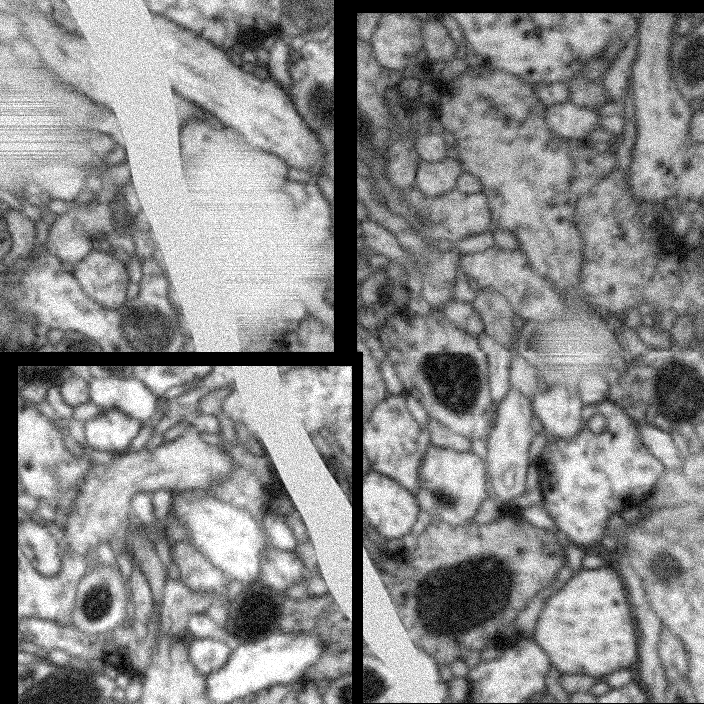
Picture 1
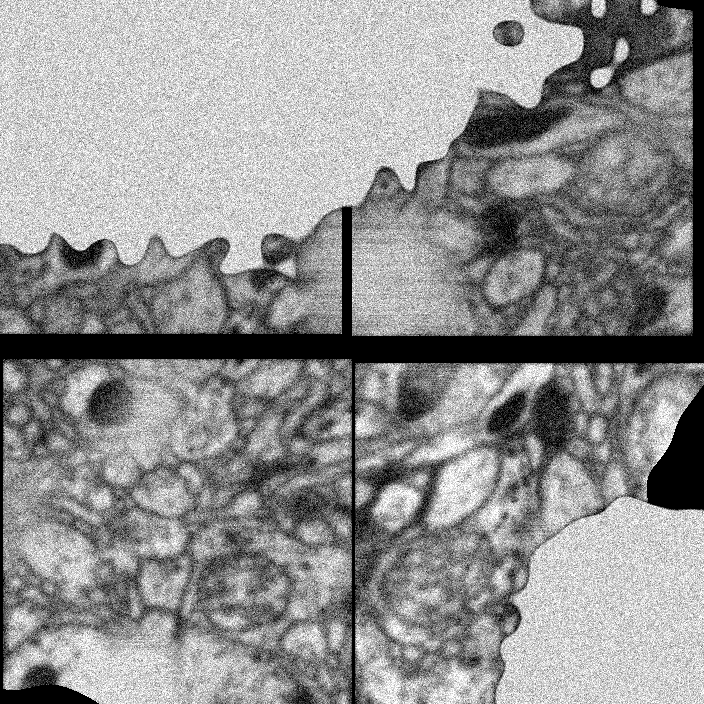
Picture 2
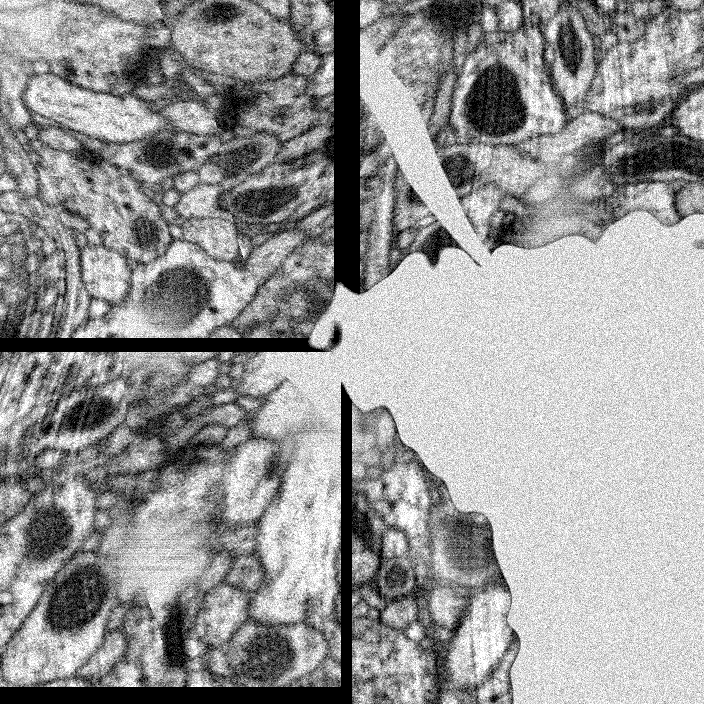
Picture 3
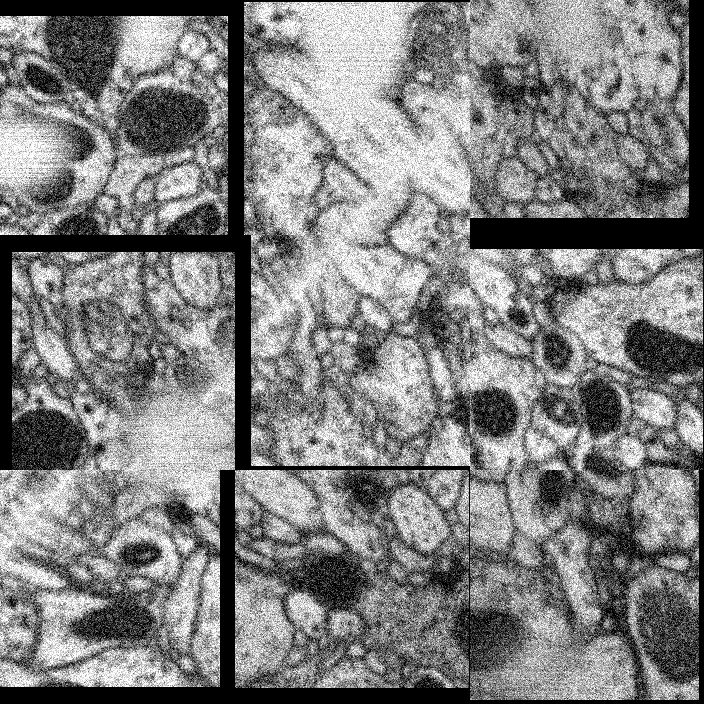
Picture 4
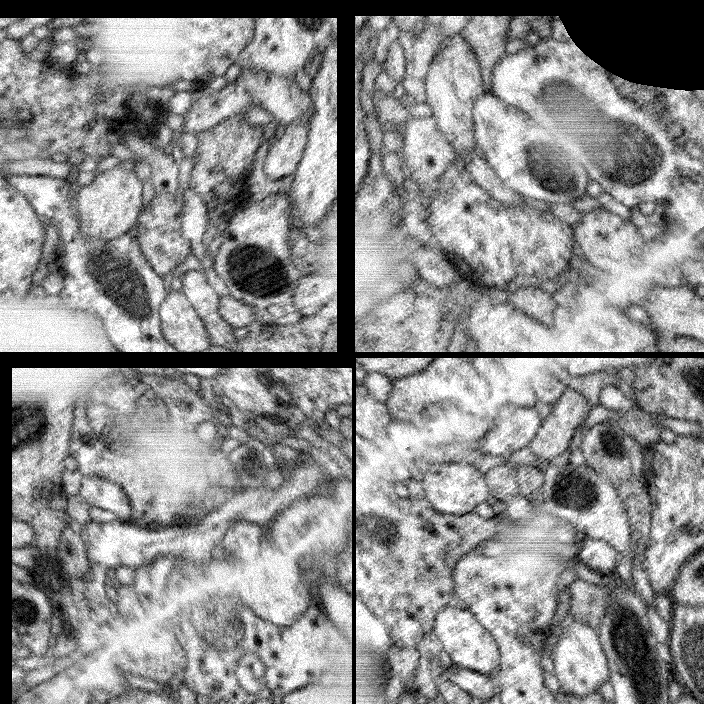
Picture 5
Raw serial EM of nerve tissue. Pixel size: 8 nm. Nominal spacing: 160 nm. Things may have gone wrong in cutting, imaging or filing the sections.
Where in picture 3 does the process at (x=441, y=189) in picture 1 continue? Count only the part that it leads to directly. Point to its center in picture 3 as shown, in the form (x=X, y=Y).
(x=222, y=613)

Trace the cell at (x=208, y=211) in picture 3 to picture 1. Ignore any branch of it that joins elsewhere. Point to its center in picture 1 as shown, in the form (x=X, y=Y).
(x=59, y=181)

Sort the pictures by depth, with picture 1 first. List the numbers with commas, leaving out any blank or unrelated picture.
1, 4, 2, 5, 3

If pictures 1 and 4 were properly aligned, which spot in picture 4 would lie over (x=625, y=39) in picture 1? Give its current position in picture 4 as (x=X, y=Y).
(x=668, y=74)

